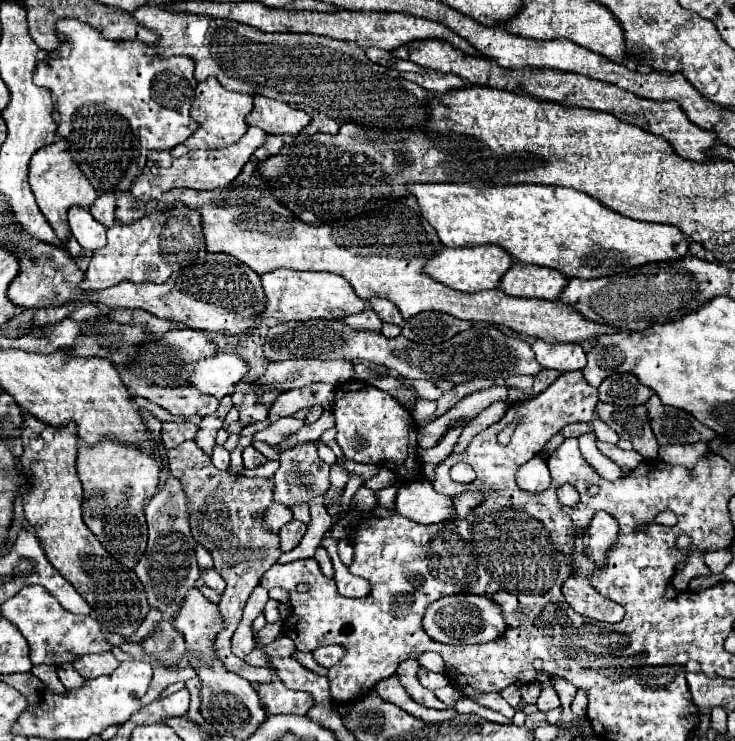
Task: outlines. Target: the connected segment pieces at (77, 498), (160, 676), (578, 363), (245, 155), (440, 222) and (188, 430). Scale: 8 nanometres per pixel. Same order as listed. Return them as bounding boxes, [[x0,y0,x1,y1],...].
[[21,413,149,637],[143,665,193,705],[531,339,585,373],[131,127,267,201],[407,183,689,279],[161,423,197,451]]

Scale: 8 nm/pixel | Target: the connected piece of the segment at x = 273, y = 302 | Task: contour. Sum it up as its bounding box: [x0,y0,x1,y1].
[259,269,367,321]

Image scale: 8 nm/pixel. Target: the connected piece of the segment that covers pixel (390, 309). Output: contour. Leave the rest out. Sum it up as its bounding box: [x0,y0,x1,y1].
[367,299,405,327]

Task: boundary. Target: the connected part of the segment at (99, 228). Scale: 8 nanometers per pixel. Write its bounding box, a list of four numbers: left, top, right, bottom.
[69,207,106,251]

